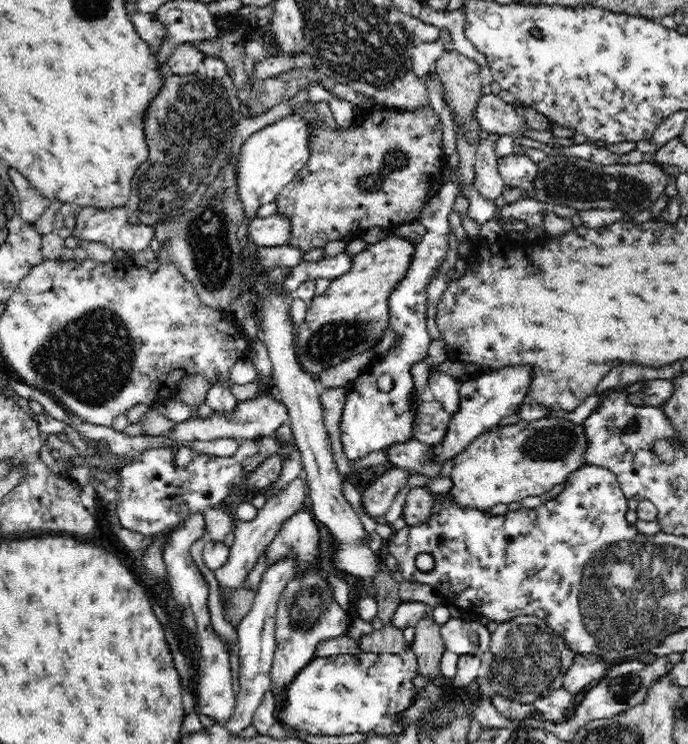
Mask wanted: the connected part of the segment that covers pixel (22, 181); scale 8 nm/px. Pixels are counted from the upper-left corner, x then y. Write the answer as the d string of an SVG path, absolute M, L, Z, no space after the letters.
M9 169L10 178L20 197L18 213L27 223L35 223L39 216L48 208L51 200L43 197L17 170Z

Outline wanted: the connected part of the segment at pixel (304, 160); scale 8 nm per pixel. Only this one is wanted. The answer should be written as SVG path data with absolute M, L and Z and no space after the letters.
M292 112L251 134L246 140L241 149L237 181L240 183L241 201L249 222L257 218L256 212L262 204L274 202L282 189L309 164L313 139L318 128L320 128L318 120L306 119L300 112L298 114Z

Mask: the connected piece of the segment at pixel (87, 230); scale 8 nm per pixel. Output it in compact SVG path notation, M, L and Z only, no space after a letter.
M126 205L117 209L100 210L82 207L76 218L74 236L80 240L101 242L113 251L140 252L154 240L154 227L128 221Z

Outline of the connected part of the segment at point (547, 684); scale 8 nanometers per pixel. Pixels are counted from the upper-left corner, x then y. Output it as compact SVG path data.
M516 616L516 618L512 618L512 620L508 620L508 622L502 622L498 624L498 629L495 632L491 633L490 647L487 652L484 652L481 657L482 663L482 676L488 678L490 681L491 687L493 690L499 695L508 697L509 699L516 700L522 704L533 704L534 700L538 698L542 698L542 696L548 696L552 690L556 690L563 686L563 678L568 670L569 666L572 666L573 658L575 656L575 652L566 647L565 641L560 634L557 634L548 623L544 621L544 619L538 618L536 616Z

